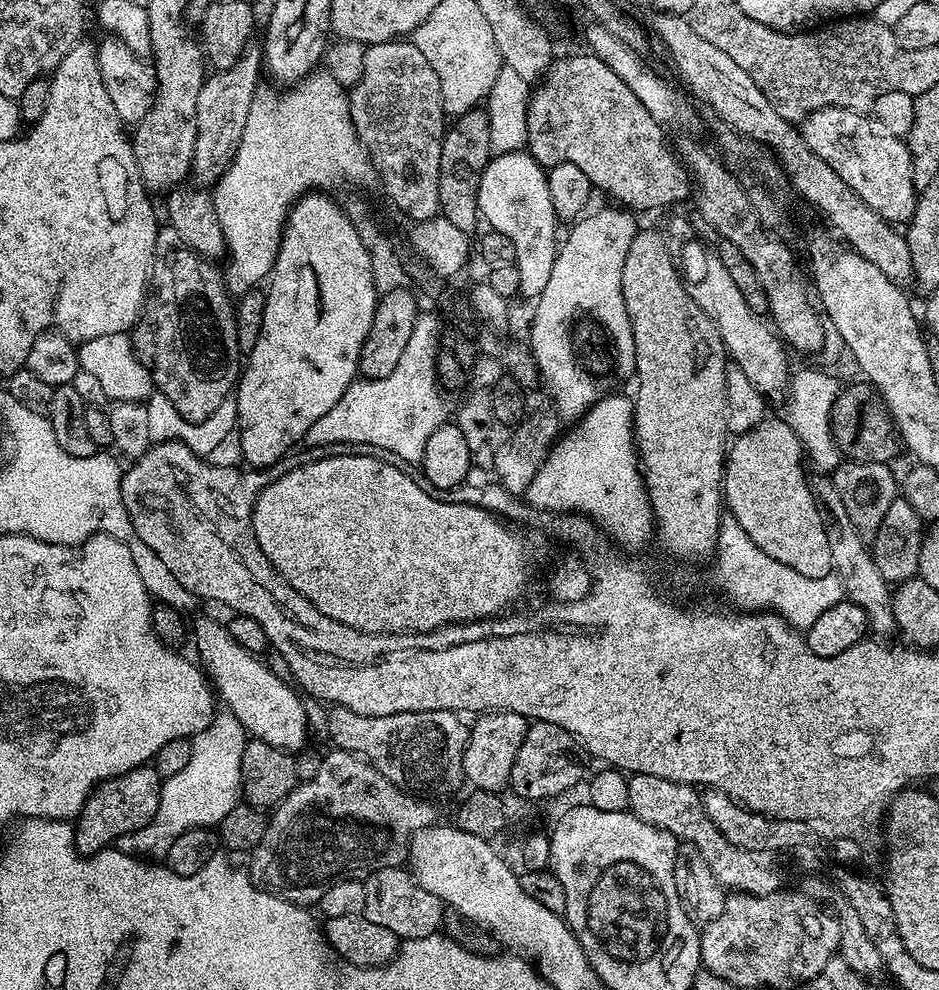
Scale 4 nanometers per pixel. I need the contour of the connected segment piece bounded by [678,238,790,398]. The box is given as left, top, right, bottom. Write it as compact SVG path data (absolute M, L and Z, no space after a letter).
M700 238L683 241L679 248L678 271L684 285L688 287L690 298L694 298L694 302L698 302L700 309L714 322L731 363L740 368L742 374L750 378L750 382L754 382L756 389L765 398L776 396L779 392L781 395L788 387L790 367L788 356L784 353L785 345L773 325L761 313L746 306L742 290L738 290L734 278L730 278L730 270L722 266L722 258L718 258L715 248Z

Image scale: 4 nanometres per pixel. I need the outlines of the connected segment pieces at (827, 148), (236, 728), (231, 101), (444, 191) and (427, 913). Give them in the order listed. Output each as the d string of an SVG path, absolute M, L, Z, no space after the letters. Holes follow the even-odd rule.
M855 108L814 110L799 125L799 130L806 146L810 146L810 150L818 154L866 206L870 206L870 210L893 226L907 225L912 219L918 189L912 177L910 150L901 137L876 132L867 115Z
M224 710L213 716L212 725L191 737L190 763L178 774L167 777L160 785L160 805L142 830L118 838L115 847L127 856L143 858L148 862L160 862L167 857L170 845L178 834L195 828L216 828L236 804L241 803L242 789L240 771L242 758L238 752L236 736L243 737L245 731L238 718ZM232 756L232 760L224 760Z
M249 46L238 58L238 62L234 62L234 66L213 71L205 79L202 94L198 94L198 138L194 142L194 158L190 173L191 179L196 179L200 183L197 185L215 185L232 164L242 142L242 132L246 130L250 102L254 102L258 91L256 83L260 80L260 72L262 74L261 49Z
M477 106L466 114L455 117L447 125L442 142L442 162L438 170L438 196L442 215L458 230L475 233L476 223L481 223L479 186L488 161L494 156L490 146L490 118L483 107Z
M403 867L383 868L363 881L366 890L365 908L362 913L370 922L391 930L401 941L426 938L441 931L445 905L416 881L411 871Z

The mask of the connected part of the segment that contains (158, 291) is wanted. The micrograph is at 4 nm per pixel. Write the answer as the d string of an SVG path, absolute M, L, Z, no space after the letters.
M164 226L158 232L158 251L152 261L150 291L135 328L130 335L136 356L150 370L155 391L170 402L187 420L205 420L235 393L242 371L242 353L236 329L236 309L223 275L212 269L213 261L178 243L176 231Z

